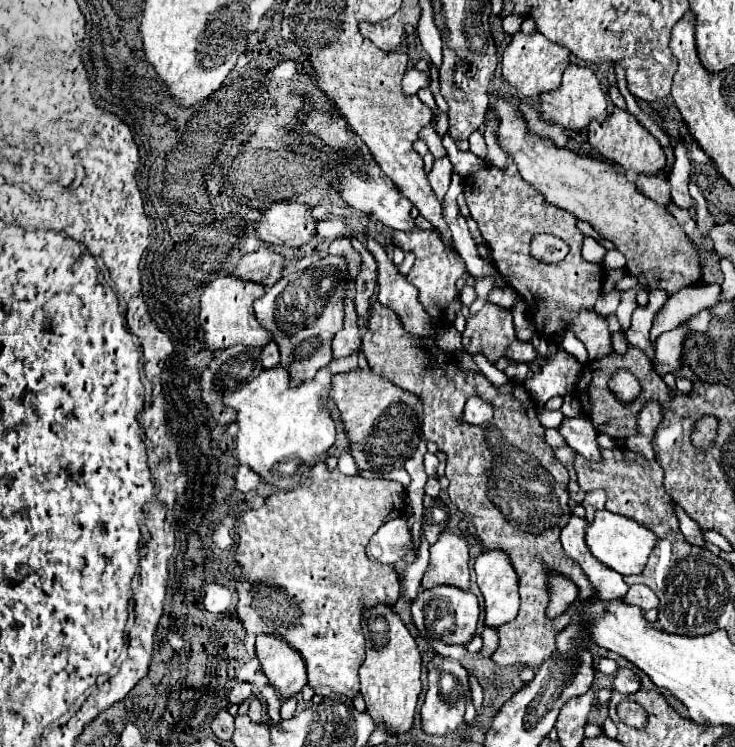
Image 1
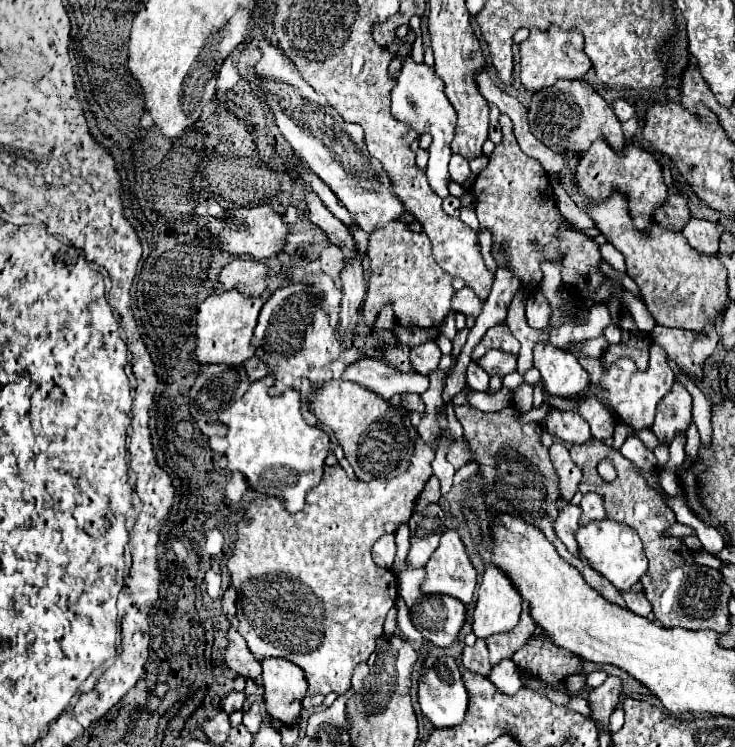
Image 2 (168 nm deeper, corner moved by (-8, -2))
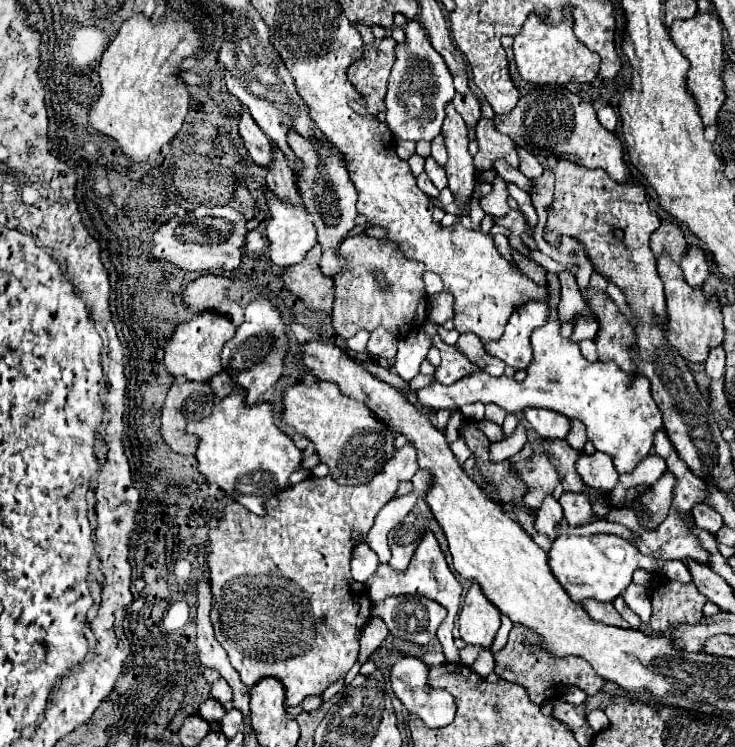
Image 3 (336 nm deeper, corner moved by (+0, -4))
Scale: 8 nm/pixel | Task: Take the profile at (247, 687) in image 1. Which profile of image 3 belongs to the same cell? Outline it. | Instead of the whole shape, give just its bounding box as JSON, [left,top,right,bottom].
[199,697,225,723]

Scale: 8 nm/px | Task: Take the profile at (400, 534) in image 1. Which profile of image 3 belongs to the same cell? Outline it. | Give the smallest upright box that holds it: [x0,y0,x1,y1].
[351,543,379,583]

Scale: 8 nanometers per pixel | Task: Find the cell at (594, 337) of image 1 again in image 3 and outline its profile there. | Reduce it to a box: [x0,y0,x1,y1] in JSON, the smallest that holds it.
[513,251,547,287]

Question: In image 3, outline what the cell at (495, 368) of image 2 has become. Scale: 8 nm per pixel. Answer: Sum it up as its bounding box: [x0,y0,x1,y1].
[423,319,479,385]

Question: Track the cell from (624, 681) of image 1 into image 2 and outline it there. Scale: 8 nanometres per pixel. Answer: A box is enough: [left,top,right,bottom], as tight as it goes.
[589,677,621,731]

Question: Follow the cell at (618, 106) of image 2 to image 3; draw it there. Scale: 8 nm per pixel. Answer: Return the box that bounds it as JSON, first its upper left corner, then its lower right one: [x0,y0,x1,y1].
[597,105,617,131]

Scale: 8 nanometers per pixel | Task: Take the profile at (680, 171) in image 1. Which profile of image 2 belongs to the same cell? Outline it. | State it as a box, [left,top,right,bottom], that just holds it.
[683,219,719,255]

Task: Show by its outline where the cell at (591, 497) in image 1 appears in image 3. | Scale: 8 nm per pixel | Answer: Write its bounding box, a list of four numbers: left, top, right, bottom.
[559,493,599,527]

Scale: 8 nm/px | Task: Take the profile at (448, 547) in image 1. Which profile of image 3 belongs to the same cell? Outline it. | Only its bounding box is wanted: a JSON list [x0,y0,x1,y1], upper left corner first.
[367,531,461,661]

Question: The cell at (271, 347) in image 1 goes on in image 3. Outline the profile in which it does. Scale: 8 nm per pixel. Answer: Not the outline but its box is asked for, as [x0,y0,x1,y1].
[211,371,235,397]

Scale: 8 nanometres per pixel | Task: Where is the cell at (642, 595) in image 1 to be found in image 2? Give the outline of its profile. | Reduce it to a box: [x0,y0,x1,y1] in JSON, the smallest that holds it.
[623,591,651,617]

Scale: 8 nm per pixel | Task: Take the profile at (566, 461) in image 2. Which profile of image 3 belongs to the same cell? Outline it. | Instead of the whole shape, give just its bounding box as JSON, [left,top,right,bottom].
[513,453,559,507]

